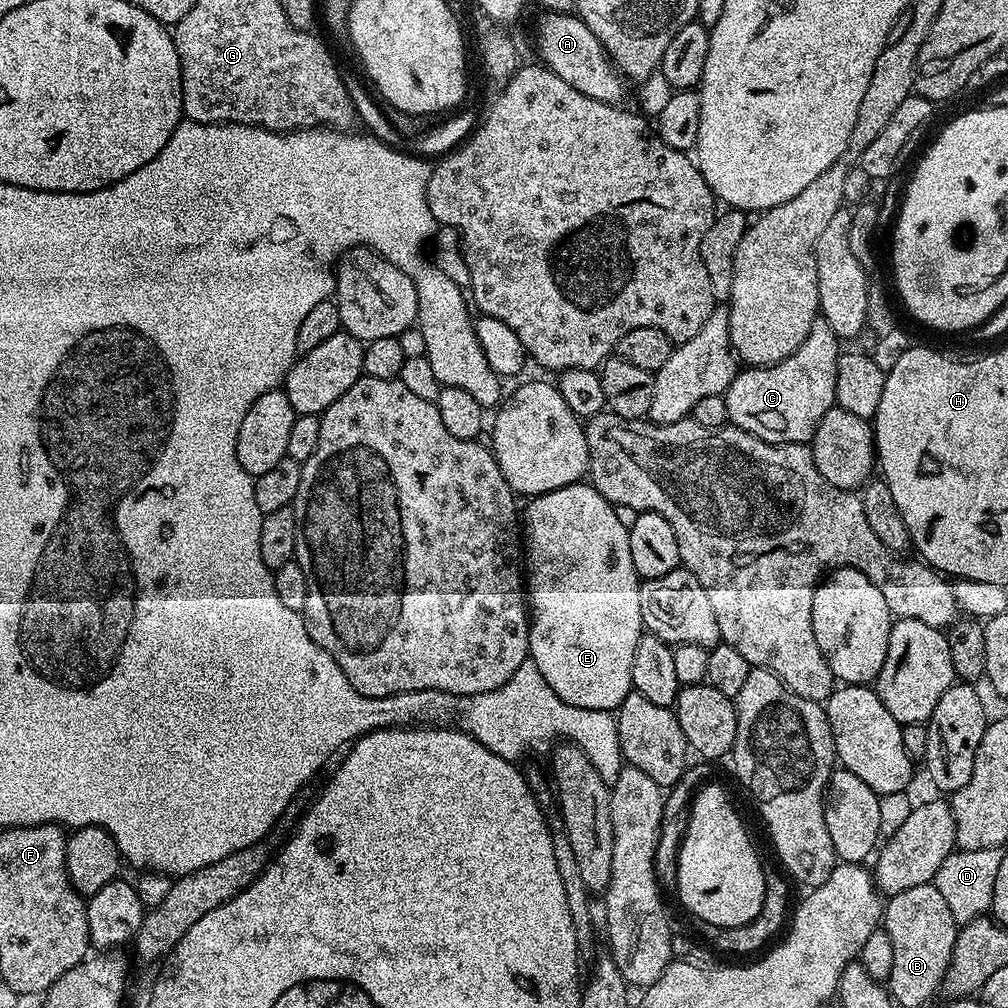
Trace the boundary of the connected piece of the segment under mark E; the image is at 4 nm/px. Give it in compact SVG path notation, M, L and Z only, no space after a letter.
M588 482L544 492L531 497L527 504L522 536L526 541L526 600L530 605L529 657L562 702L612 712L633 691L630 670L634 650L645 631L640 605L642 581L630 559L629 525L620 521L621 513Z

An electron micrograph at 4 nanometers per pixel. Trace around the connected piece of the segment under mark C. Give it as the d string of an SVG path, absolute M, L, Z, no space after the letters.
M817 318L810 334L794 354L765 368L745 367L737 371L723 397L728 424L768 444L808 444L822 418L836 403L836 371L842 351L841 337L828 323Z

